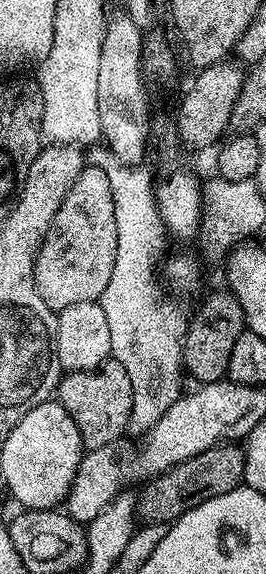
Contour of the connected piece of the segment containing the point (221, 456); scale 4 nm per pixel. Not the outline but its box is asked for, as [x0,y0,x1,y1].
[138,441,244,524]

